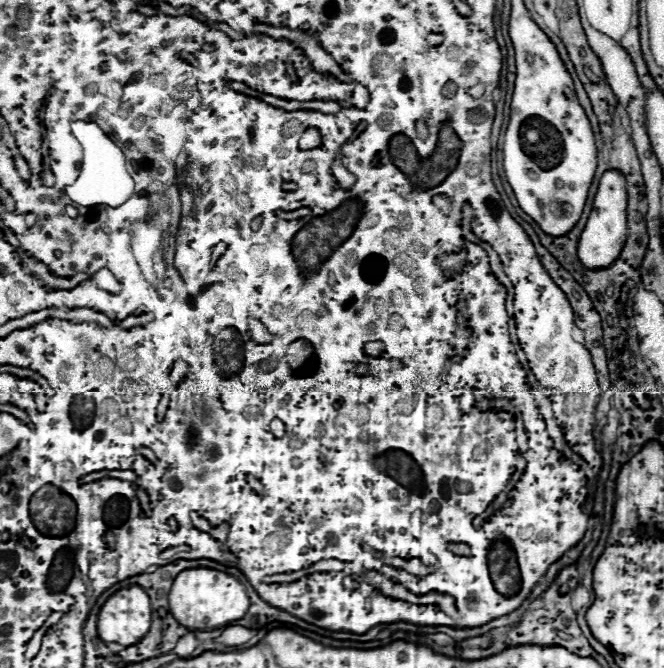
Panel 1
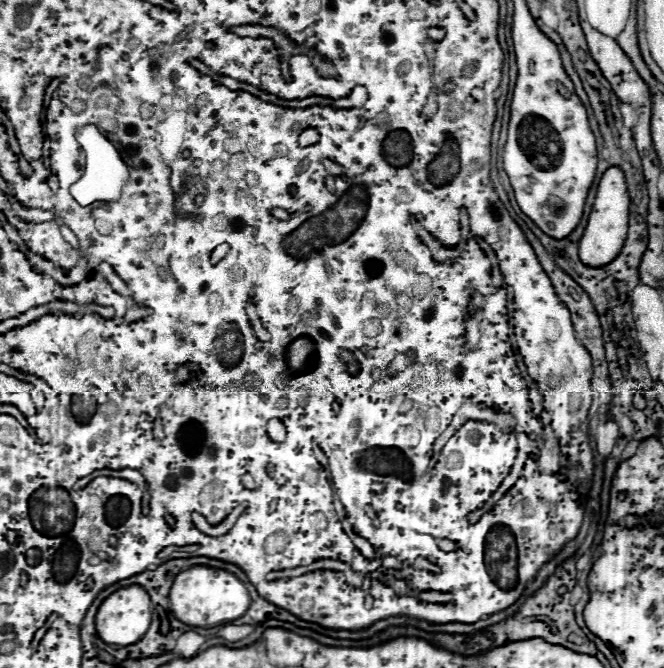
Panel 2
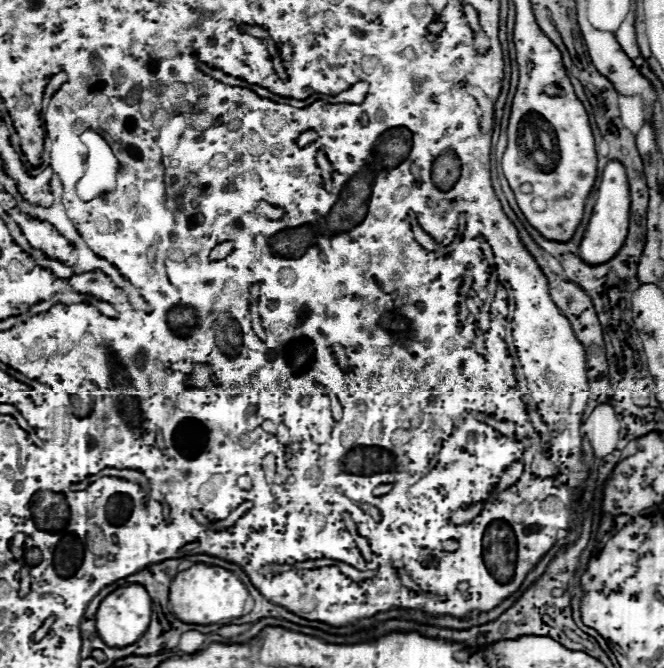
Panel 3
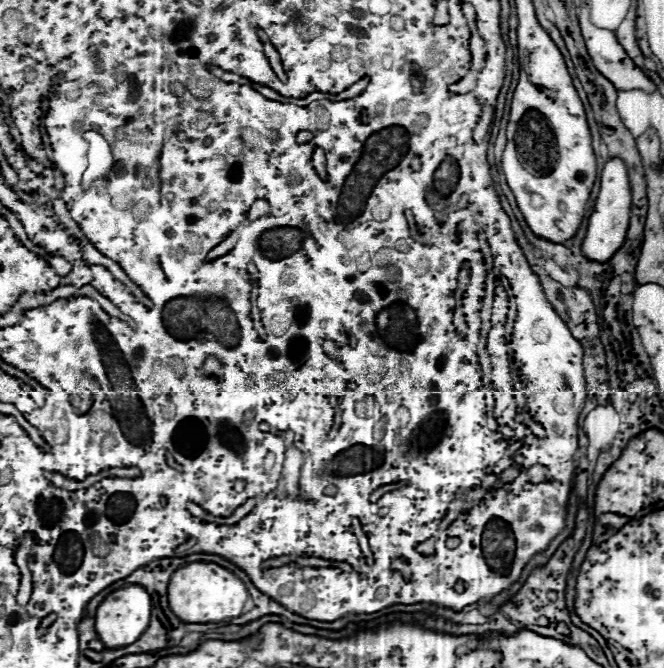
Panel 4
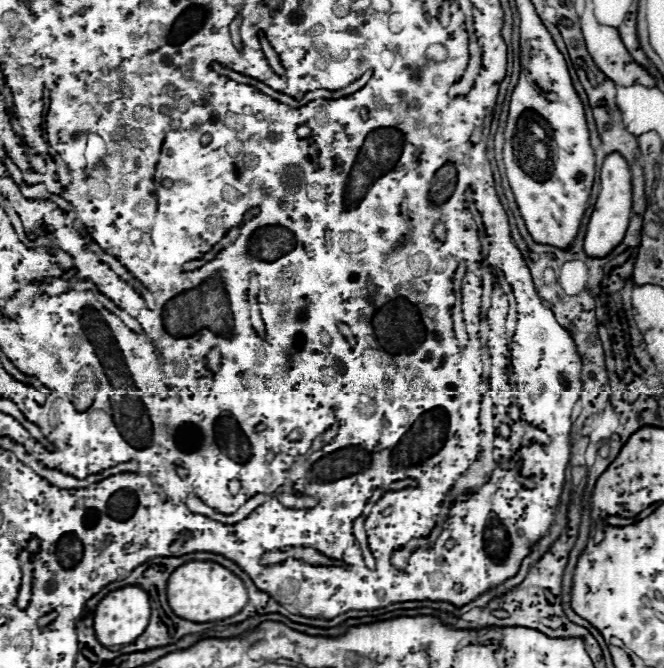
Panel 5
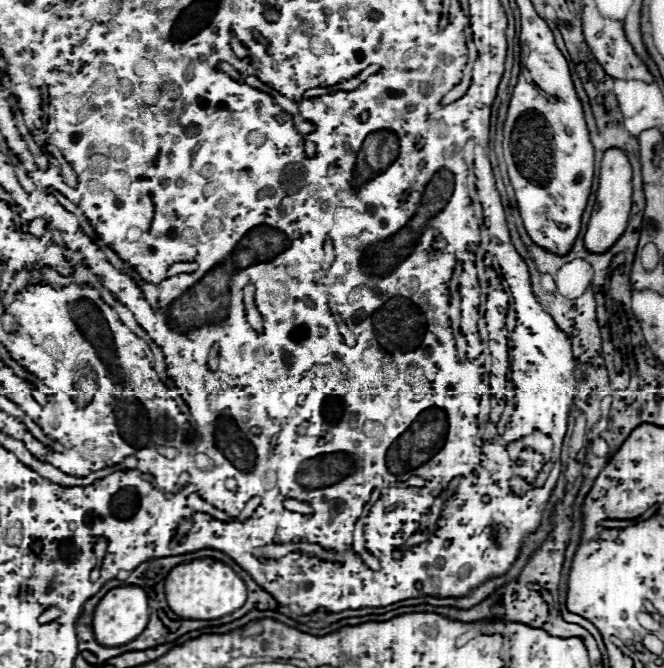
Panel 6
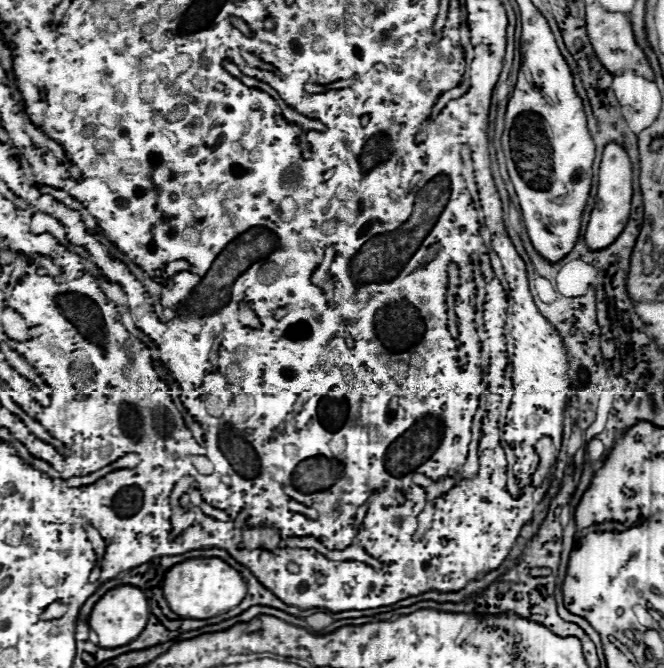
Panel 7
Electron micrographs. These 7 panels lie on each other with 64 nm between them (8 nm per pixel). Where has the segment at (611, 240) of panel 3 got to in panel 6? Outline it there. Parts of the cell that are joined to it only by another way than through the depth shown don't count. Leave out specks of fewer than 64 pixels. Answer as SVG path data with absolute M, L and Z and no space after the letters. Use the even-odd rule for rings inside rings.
M618 148L606 150L600 166L600 184L596 194L596 206L584 234L584 246L588 252L606 252L624 234L632 208L632 166L624 152Z

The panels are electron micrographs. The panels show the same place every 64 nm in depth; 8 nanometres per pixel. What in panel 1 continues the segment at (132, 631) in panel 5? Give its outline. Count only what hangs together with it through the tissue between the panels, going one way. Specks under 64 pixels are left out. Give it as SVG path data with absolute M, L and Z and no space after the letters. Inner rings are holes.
M140 586L116 592L98 614L98 636L104 642L132 646L150 630L150 598Z

